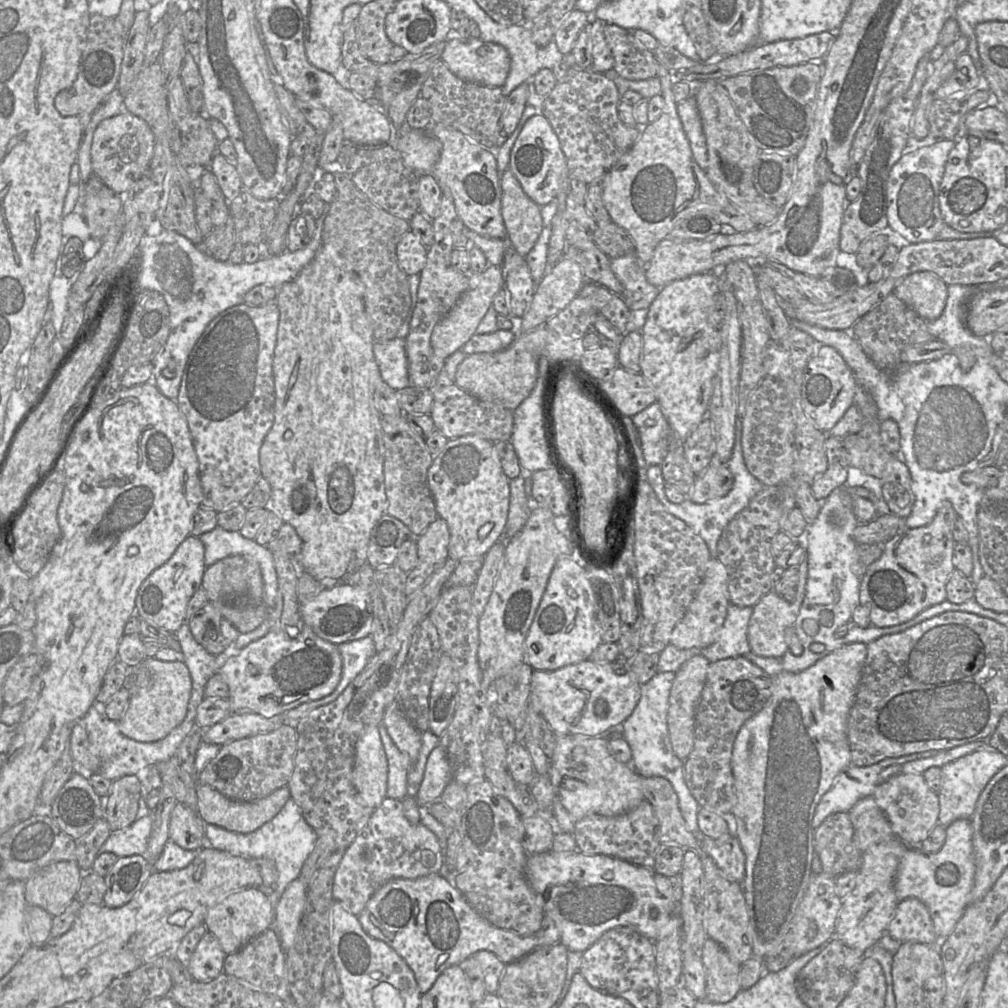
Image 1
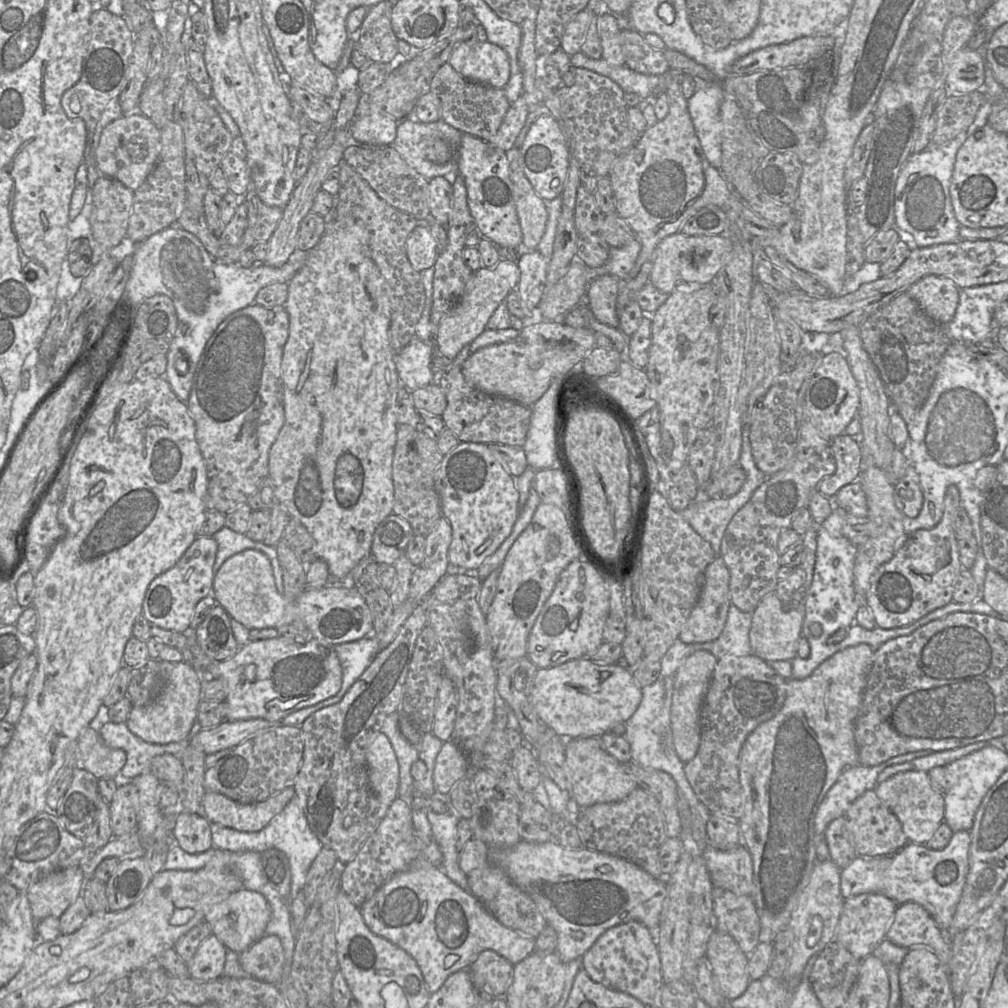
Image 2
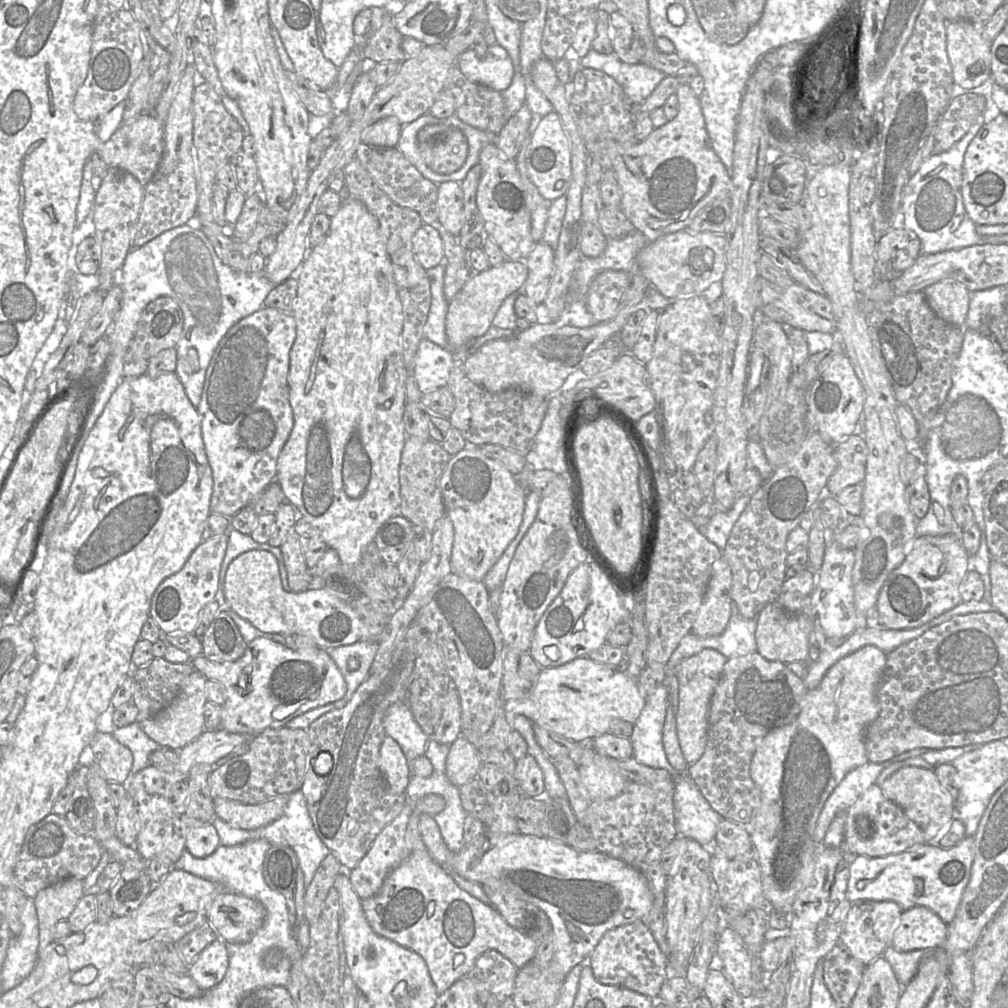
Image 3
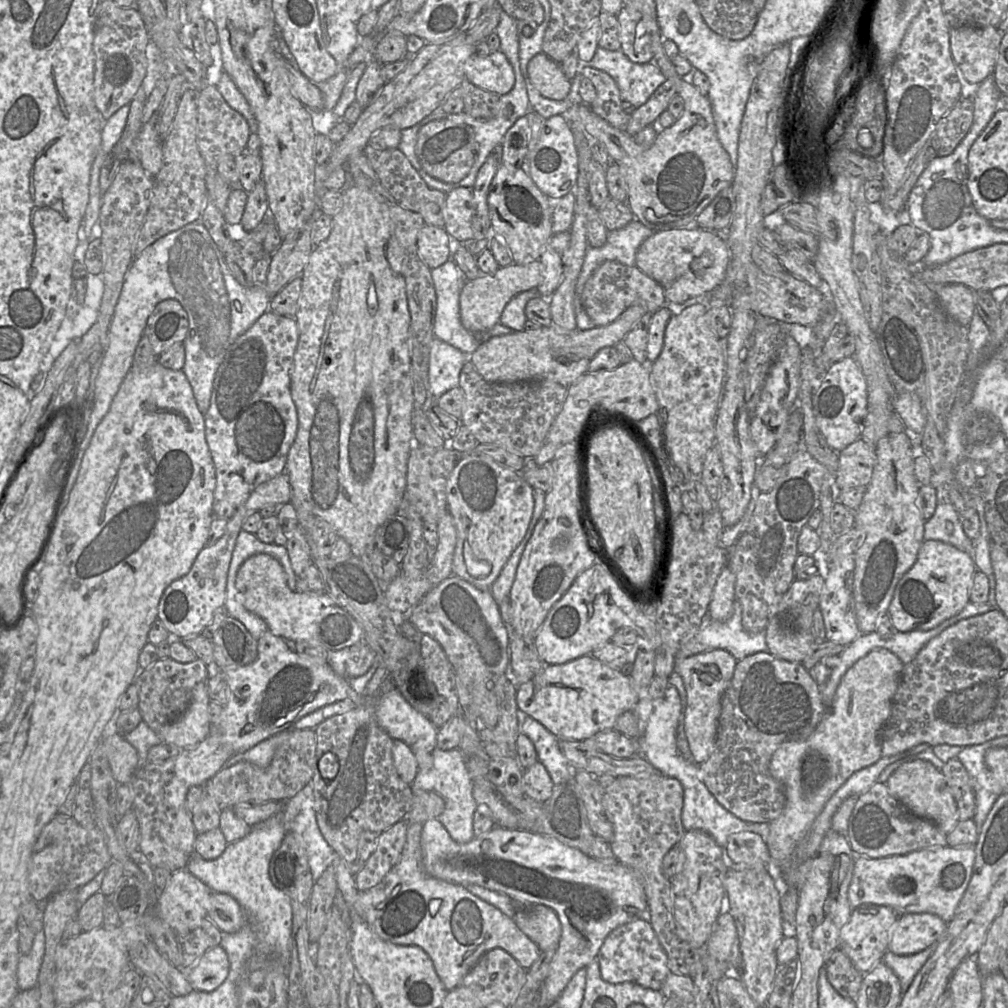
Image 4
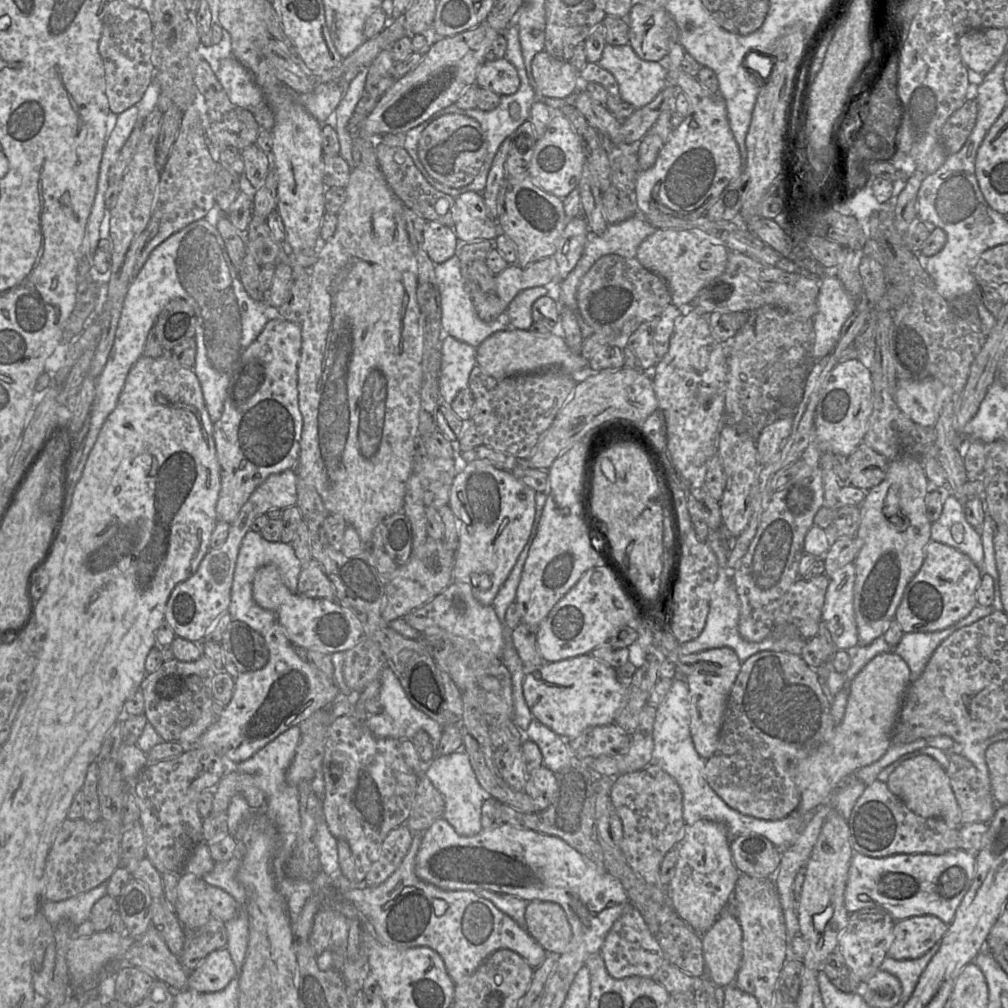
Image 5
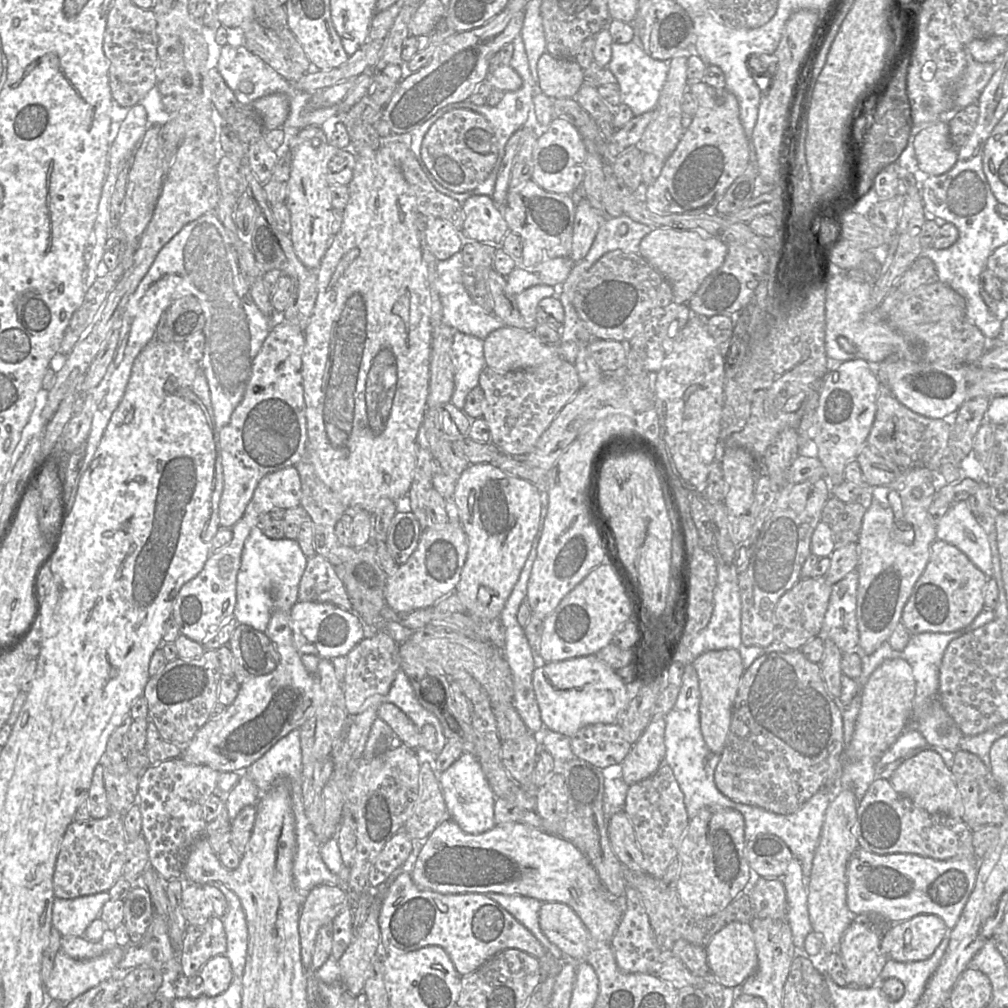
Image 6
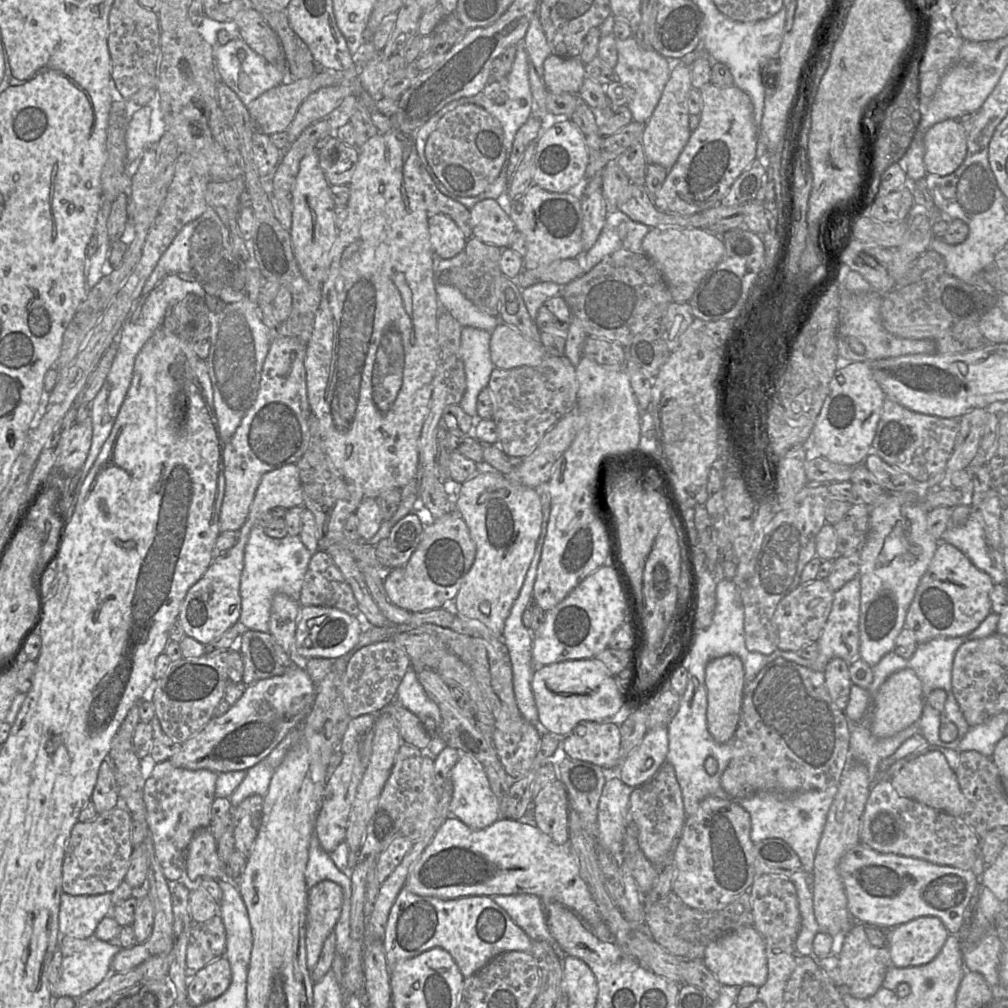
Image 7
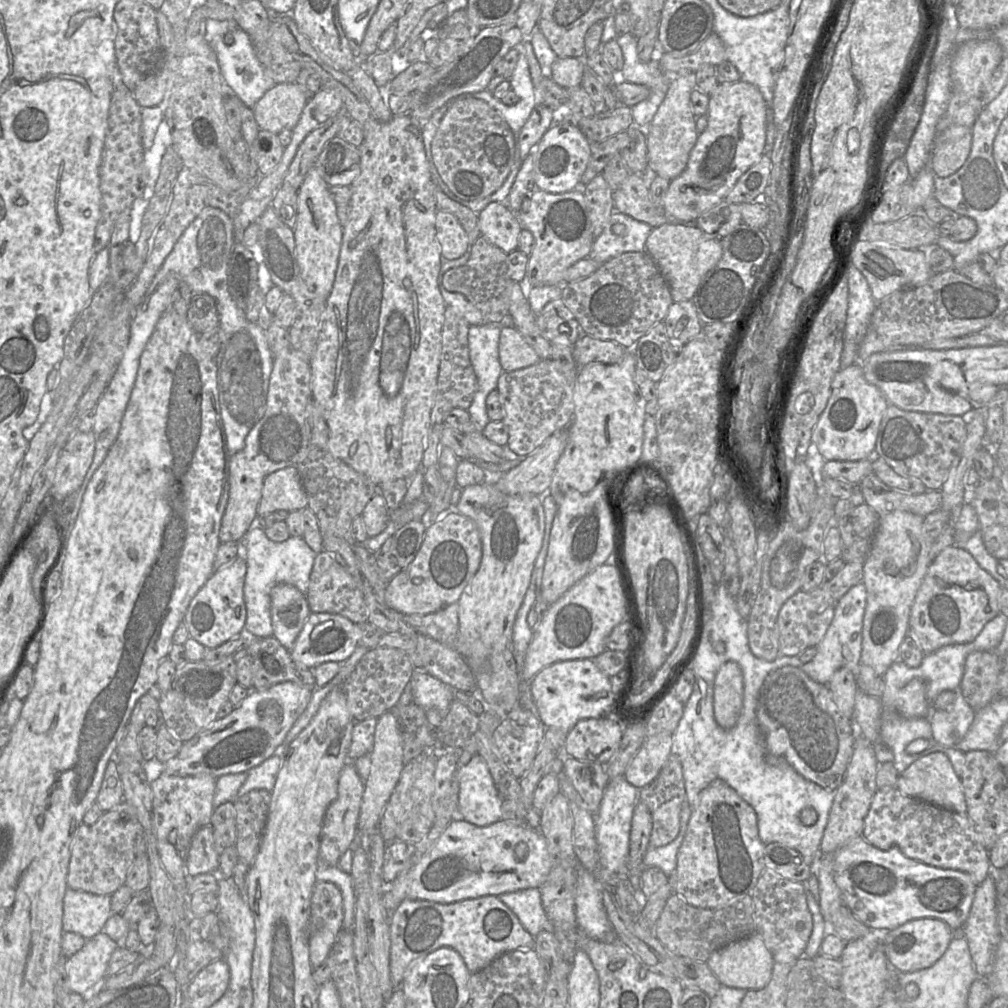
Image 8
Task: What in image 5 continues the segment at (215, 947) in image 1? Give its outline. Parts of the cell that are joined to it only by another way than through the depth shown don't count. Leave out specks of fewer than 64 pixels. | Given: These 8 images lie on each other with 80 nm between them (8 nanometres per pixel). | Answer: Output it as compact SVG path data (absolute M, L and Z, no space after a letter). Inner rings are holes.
M226 948L211 952L203 962L188 974L187 989L199 993L223 990L235 977L236 970Z

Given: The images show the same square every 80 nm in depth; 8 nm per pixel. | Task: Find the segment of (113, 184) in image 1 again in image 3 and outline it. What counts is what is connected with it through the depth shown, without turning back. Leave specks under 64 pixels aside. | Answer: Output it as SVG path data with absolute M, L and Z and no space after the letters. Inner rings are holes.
M142 113L133 122L123 123L112 137L101 144L97 153L109 169L120 169L132 174L143 186L152 179L163 156L164 129L153 114Z

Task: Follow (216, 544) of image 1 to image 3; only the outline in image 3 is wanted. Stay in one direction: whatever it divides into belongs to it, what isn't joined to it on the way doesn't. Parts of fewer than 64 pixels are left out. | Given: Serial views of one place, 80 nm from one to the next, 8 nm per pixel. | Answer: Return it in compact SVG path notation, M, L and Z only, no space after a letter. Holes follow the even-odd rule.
M229 529L227 549L220 570L219 586L223 587L224 585L225 574L230 563L240 554L254 549L266 550L276 557L283 589L289 592L287 570L280 547L270 546L268 543L257 543L250 535L243 534L235 529Z

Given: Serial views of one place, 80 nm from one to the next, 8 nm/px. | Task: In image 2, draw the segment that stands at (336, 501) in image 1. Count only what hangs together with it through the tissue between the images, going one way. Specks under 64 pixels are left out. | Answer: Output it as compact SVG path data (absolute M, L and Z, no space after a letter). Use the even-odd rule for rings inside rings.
M333 217L326 222L326 231L318 244L309 251L305 264L288 284L284 308L289 316L289 336L283 349L282 379L285 422L269 451L268 478L272 481L276 504L282 505L291 518L299 520L316 541L318 559L325 561L332 580L342 580L365 557L370 555L372 538L379 523L393 514L394 486L392 462L397 439L398 421L395 413L396 394L400 383L396 370L395 351L390 343L390 301L387 283L370 257L369 234L359 225L333 227Z

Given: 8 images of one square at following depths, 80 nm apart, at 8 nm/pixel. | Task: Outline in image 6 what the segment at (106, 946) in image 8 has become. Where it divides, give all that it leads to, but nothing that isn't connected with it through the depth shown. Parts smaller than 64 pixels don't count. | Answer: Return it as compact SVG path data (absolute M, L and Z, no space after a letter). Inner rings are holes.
M115 946L98 957L76 960L60 949L55 955L50 977L44 983L47 996L68 1004L87 990L117 975L123 955L124 948Z

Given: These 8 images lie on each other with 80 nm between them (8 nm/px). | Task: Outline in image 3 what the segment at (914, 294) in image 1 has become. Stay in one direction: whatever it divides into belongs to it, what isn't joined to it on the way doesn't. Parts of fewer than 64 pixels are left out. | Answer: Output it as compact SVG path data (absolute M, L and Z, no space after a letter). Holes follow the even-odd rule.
M941 280L927 286L923 294L938 317L945 322L963 326L970 302L970 291L955 280Z

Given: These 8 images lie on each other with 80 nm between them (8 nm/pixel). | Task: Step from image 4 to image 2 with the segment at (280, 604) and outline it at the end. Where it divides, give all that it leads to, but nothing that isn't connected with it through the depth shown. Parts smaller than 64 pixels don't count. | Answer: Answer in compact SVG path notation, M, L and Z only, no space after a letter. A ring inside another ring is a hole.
M247 549L228 558L214 575L212 595L218 605L226 610L231 619L238 621L248 630L279 628L301 620L313 638L324 645L335 646L353 642L373 633L373 618L363 595L356 588L326 585L320 589L306 589L295 600L280 594L275 584L269 558L259 550Z

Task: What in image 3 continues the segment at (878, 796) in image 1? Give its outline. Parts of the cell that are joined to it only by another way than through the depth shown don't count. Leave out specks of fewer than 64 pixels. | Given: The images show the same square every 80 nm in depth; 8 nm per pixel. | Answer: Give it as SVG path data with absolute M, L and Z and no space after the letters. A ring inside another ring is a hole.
M907 766L892 774L881 786L883 794L898 805L903 812L922 830L928 843L935 843L947 825L954 819L954 800L941 786L933 770Z

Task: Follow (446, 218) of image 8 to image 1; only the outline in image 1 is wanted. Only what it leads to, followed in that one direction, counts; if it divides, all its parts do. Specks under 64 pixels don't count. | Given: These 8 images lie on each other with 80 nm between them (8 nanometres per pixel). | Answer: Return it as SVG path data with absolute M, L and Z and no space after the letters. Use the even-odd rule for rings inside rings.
M412 231L406 232L396 248L400 269L407 275L420 273L427 259L427 247Z

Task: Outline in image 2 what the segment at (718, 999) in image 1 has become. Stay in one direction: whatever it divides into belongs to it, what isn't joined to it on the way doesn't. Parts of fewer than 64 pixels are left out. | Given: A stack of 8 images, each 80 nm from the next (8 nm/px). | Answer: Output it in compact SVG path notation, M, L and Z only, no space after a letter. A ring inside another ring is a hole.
M715 931L708 941L706 961L719 992L728 1000L741 996L751 982L748 956L735 939L727 933Z

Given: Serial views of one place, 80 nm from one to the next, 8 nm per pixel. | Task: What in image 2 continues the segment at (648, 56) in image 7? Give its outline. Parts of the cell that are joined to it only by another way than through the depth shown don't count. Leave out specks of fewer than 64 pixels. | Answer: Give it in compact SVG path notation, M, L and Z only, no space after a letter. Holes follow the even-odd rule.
M581 52L575 53L570 56L571 65L574 67L582 67L588 70L599 73L606 76L617 83L625 93L635 93L642 99L649 99L654 96L654 92L658 89L662 89L662 75L646 75L636 72L628 67L624 66L612 66L608 64L604 59L593 59L587 57Z

